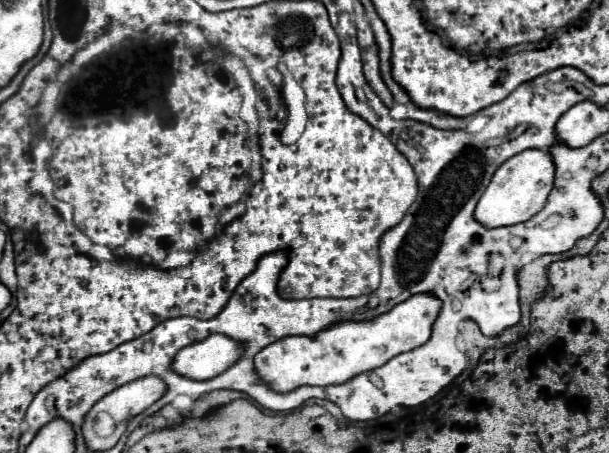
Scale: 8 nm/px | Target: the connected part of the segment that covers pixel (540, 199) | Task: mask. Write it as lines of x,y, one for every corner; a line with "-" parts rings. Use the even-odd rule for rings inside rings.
542,149
522,151
498,167
490,185
486,187
484,195
480,197
480,201
476,205
474,219
480,225
484,225
486,229
506,227
506,225
516,225
516,223
528,221
544,207
548,193
552,191
552,185
554,185
552,155

